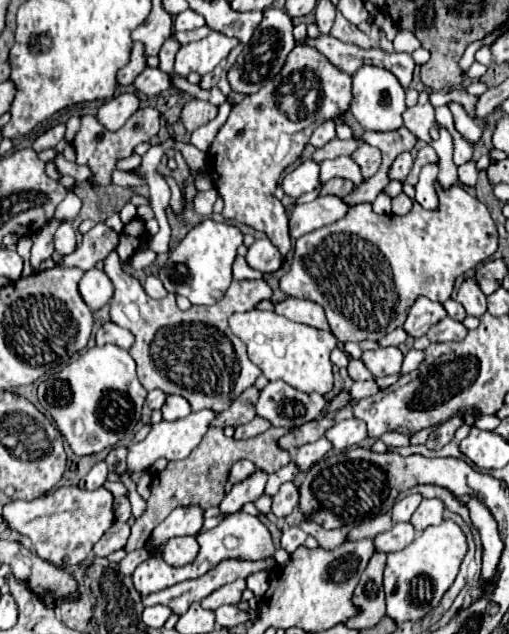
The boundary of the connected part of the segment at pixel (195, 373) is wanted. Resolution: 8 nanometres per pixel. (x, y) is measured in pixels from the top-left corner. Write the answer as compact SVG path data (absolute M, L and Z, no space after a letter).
M111 252L105 258L105 274L111 278L113 286L115 286L115 294L111 300L111 322L119 324L121 328L127 328L133 336L135 342L129 348L129 354L133 356L133 360L137 362L137 376L139 382L143 384L145 390L163 390L165 394L179 394L183 398L187 398L187 402L191 404L193 410L213 410L213 412L221 412L225 408L231 406L231 402L249 386L253 386L253 382L257 380L257 376L261 374L261 370L249 360L245 344L229 330L229 316L235 312L247 312L251 310L257 302L261 300L269 300L271 298L271 288L267 282L263 280L233 280L229 290L225 292L225 296L213 304L213 306L191 306L187 312L179 310L175 304L175 296L165 296L161 300L153 300L145 294L143 286L139 284L137 278L133 278L131 274L123 272L121 260L117 256L117 252Z

